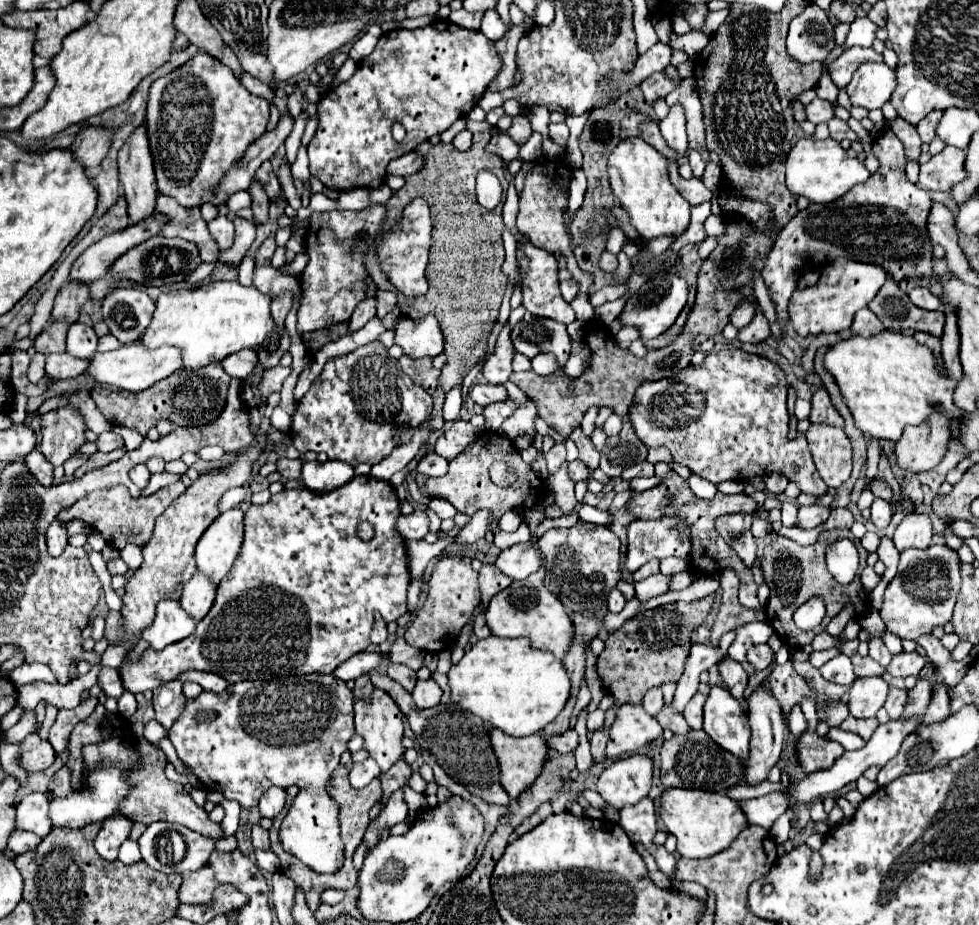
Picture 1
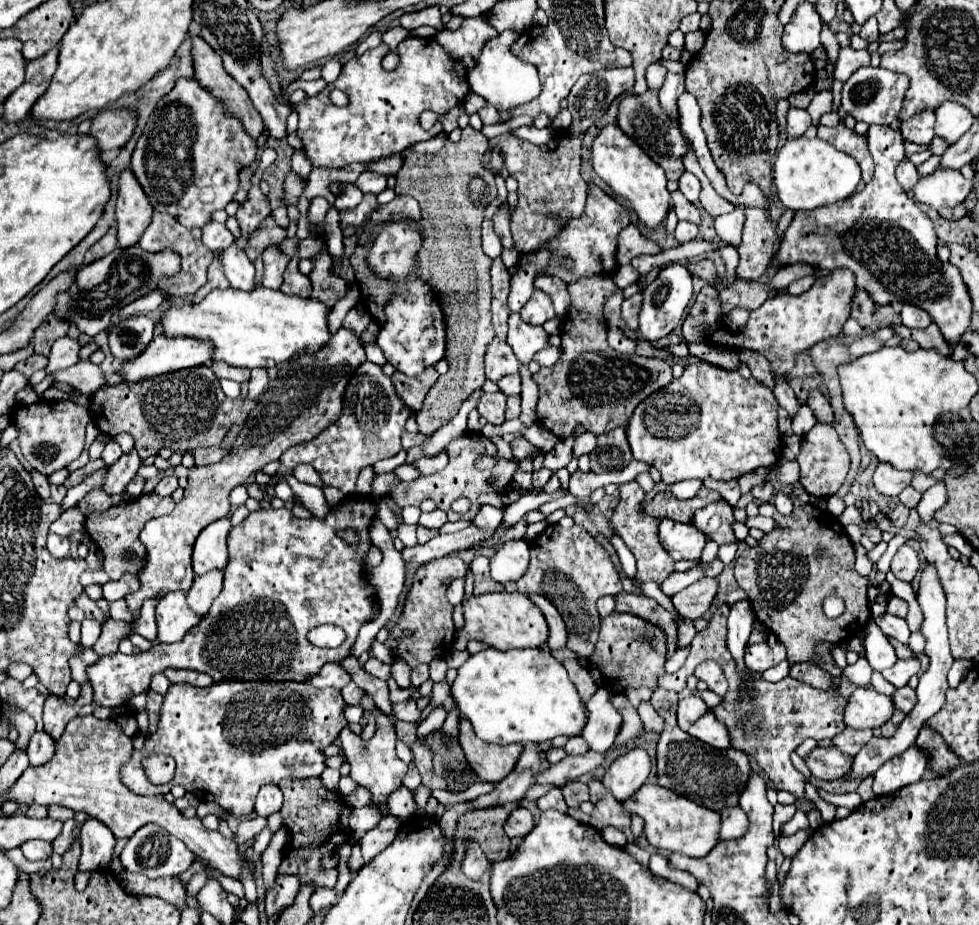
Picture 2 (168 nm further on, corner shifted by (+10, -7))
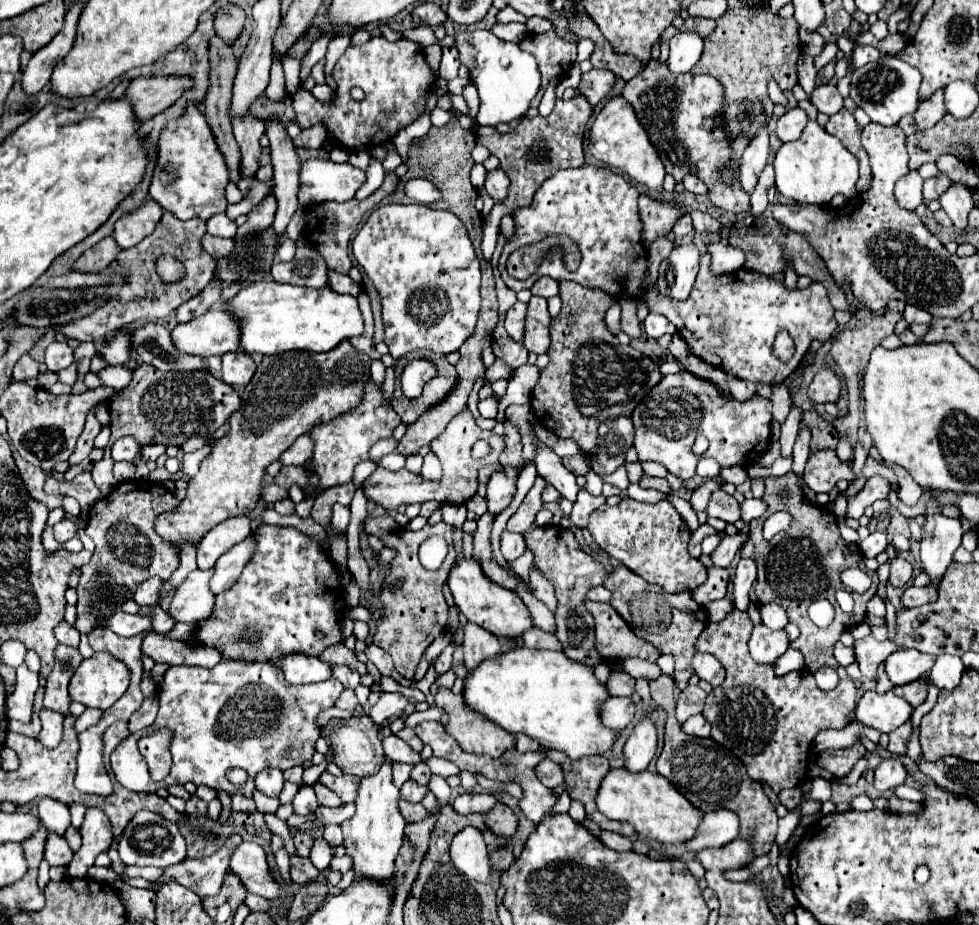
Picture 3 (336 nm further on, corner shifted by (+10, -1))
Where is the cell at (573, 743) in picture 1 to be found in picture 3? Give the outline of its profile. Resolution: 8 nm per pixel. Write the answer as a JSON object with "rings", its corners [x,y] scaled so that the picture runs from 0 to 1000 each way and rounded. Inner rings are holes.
{"rings":[[[528,699],[524,704],[508,706],[506,710],[491,715],[473,734],[473,756],[481,769],[493,773],[520,792],[536,792],[561,810],[577,812],[583,821],[614,816],[626,805],[630,792],[616,786],[610,775],[610,758],[616,758],[620,754],[620,743],[608,734],[606,723],[581,712],[577,706],[571,704]]]}

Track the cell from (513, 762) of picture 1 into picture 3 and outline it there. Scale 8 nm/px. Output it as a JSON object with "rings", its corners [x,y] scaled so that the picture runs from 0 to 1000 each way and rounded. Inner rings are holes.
{"rings":[[[448,743],[444,749],[444,762],[453,764],[459,771],[459,782],[455,784],[455,788],[459,790],[459,795],[463,795],[463,799],[467,799],[467,803],[471,805],[473,812],[477,814],[485,814],[485,816],[499,816],[504,821],[510,821],[518,810],[526,808],[526,795],[512,790],[506,782],[499,782],[497,777],[491,777],[491,773],[483,773],[483,769],[479,769],[479,764],[475,764],[475,758],[471,751],[463,751],[461,745]]]}

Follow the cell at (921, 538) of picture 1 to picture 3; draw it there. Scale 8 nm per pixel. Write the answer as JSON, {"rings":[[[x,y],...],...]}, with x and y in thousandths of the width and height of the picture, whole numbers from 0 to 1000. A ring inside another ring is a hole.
{"rings":[[[916,602],[910,606],[910,622],[908,622],[910,632],[926,632],[931,628],[931,622],[933,622],[933,611],[926,604]]]}

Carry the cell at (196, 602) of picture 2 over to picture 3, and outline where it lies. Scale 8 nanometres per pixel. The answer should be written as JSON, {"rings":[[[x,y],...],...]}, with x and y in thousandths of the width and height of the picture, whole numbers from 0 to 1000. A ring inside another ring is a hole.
{"rings":[[[256,581],[242,587],[236,596],[228,598],[218,613],[218,626],[213,628],[216,641],[222,643],[222,641],[228,641],[230,637],[234,637],[244,626],[246,615],[256,604],[256,600],[258,600],[258,583]]]}

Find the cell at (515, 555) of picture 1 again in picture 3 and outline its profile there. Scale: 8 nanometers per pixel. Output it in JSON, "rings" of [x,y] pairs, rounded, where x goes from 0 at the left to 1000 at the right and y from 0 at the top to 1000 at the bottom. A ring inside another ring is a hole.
{"rings":[[[514,574],[512,578],[512,598],[518,606],[526,606],[528,602],[532,602],[536,596],[536,583],[530,576],[520,576]]]}

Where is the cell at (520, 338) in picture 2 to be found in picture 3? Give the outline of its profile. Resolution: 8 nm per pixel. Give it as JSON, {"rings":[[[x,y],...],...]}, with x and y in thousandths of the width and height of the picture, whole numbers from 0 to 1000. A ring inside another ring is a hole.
{"rings":[[[526,328],[520,336],[518,336],[518,343],[516,343],[516,356],[520,360],[520,364],[524,369],[534,369],[534,360],[536,360],[536,336],[538,336],[538,330],[536,328]]]}

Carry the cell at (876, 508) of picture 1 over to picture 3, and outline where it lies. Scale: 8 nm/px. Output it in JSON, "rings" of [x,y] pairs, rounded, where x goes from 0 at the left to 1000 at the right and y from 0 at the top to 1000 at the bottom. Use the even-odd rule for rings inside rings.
{"rings":[[[895,574],[876,586],[876,591],[884,603],[894,603],[907,590],[905,577]]]}

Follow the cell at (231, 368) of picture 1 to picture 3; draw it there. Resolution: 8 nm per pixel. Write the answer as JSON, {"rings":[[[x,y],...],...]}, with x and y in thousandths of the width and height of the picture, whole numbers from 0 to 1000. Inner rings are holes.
{"rings":[[[234,379],[228,384],[226,410],[234,416],[250,416],[260,403],[258,388],[248,379]]]}

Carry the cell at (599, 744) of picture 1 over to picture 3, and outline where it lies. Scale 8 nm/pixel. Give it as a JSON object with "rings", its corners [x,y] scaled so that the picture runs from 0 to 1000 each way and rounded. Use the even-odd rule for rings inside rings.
{"rings":[[[620,754],[610,766],[614,782],[628,792],[634,792],[649,773],[649,760],[642,754]]]}

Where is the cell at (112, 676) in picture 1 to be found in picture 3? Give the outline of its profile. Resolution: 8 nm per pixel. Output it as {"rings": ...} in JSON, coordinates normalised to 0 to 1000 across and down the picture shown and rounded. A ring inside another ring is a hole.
{"rings":[[[66,671],[62,676],[58,676],[58,682],[56,682],[56,689],[60,695],[68,697],[68,699],[75,699],[75,702],[81,702],[81,682],[77,678],[70,678]]]}

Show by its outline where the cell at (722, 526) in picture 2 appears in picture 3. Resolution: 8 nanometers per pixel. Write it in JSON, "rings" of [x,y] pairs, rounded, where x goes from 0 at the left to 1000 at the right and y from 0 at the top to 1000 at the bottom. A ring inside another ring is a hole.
{"rings":[[[728,518],[716,522],[716,524],[710,529],[708,537],[706,537],[708,550],[710,550],[710,552],[720,552],[722,546],[724,546],[726,535],[728,535],[730,531],[736,531],[736,522],[732,522],[732,520],[728,520]]]}

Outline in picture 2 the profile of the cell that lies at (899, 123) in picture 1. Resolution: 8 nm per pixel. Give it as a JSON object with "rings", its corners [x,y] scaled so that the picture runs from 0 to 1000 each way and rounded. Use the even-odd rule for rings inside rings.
{"rings":[[[928,172],[920,174],[920,178],[916,181],[916,196],[924,206],[933,204],[933,200],[937,198],[937,191],[939,191],[939,187],[937,187],[935,178]]]}

